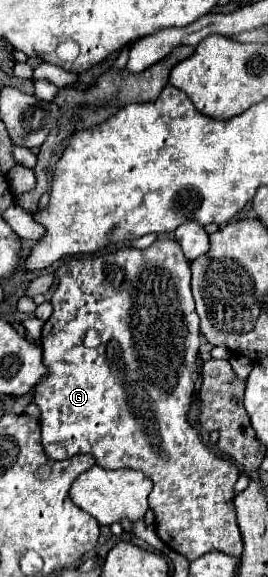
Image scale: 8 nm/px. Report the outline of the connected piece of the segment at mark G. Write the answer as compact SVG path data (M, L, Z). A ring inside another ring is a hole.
M156 240L152 246L148 246L144 250L118 248L108 254L90 254L90 256L72 258L56 270L56 278L58 278L58 286L50 300L54 312L42 328L42 352L44 352L44 366L48 368L48 374L36 384L36 388L32 392L32 402L40 408L38 422L40 422L40 430L42 430L44 454L50 460L68 460L76 454L92 454L96 464L102 468L140 470L154 484L154 488L150 492L150 510L154 512L156 534L168 548L184 554L188 560L194 560L196 556L200 556L200 552L212 552L212 550L220 550L220 552L240 560L244 546L242 546L242 534L240 534L240 528L236 522L236 510L234 510L234 498L236 498L234 486L236 486L240 472L230 460L216 456L202 442L198 430L188 422L188 408L192 402L194 384L198 380L196 358L198 358L198 346L200 346L200 328L198 328L198 314L194 310L194 298L190 292L190 262L186 260L180 244L176 240ZM88 330L98 332L100 346L96 346L96 348L84 346L84 338L86 338Z

